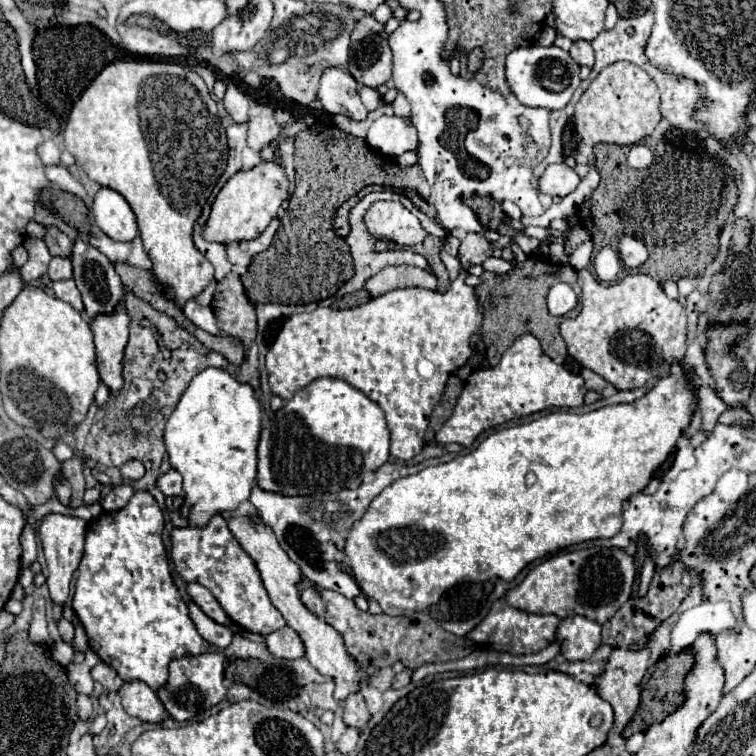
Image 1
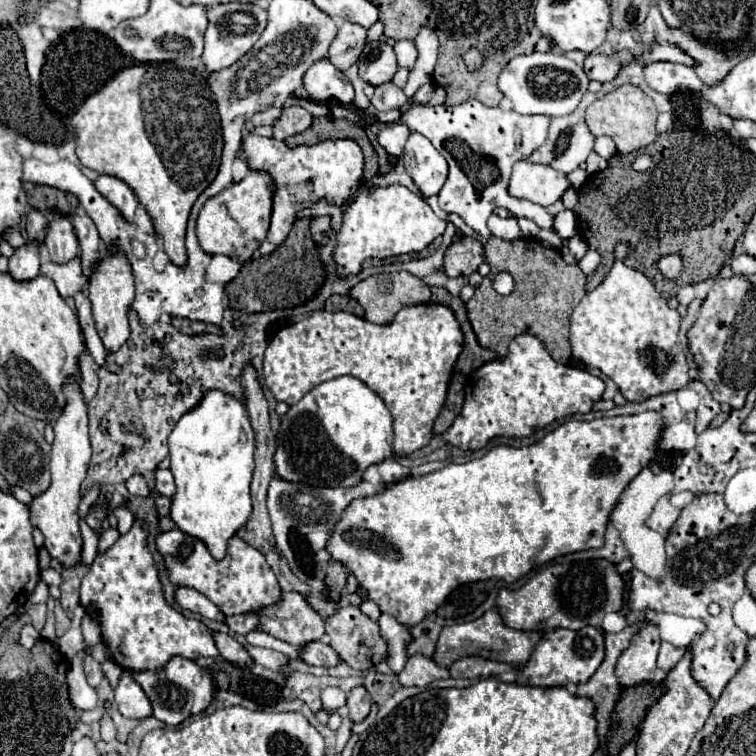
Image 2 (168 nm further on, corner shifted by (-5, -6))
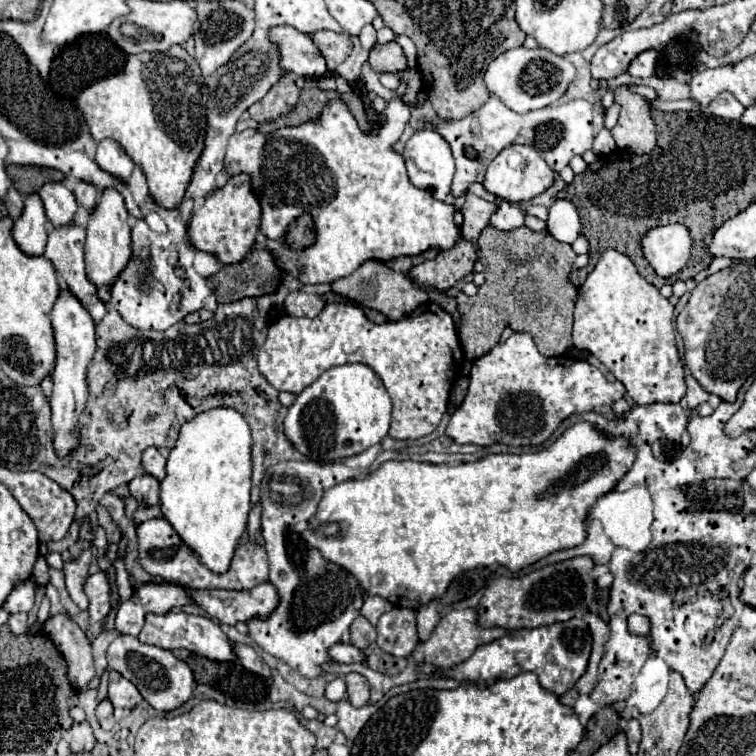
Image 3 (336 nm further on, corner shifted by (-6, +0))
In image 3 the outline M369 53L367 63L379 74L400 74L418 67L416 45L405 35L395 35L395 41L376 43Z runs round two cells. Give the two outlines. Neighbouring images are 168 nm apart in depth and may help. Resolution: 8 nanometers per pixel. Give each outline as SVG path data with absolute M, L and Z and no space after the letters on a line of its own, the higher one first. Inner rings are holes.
M395 35L395 42L402 47L402 51L404 52L404 56L406 56L407 60L407 69L417 68L418 57L414 42L412 42L412 40L405 35Z
M395 41L376 43L369 53L367 63L374 72L400 74L407 70L406 56L402 47Z

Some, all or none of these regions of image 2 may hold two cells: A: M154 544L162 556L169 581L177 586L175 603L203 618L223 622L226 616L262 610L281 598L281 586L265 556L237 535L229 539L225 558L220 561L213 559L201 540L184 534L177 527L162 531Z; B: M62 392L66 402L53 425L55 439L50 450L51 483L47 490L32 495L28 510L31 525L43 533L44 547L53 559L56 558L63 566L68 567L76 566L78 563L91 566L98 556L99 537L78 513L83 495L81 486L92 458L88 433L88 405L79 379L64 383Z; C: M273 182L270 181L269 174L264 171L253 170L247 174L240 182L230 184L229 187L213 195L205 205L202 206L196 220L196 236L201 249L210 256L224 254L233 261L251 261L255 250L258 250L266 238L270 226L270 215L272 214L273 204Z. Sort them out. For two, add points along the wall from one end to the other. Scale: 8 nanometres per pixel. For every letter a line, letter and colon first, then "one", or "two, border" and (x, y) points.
A: two, border (177, 587), (192, 587), (200, 591), (225, 616)
B: two, border (79, 517), (78, 531), (82, 541), (80, 562)
C: one

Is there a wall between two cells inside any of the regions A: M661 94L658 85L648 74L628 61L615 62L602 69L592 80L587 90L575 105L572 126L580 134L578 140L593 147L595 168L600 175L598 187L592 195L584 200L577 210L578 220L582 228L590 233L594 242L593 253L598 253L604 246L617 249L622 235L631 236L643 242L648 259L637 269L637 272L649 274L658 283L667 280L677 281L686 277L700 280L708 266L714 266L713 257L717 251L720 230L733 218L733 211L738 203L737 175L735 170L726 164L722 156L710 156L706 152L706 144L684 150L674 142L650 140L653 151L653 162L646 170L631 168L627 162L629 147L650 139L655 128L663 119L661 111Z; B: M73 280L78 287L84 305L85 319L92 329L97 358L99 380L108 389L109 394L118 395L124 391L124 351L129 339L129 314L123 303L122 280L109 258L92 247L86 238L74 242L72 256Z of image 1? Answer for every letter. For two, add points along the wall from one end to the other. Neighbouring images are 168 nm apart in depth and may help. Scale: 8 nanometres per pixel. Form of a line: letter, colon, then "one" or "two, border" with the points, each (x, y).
A: two, border (592, 146), (598, 142), (607, 142), (625, 144), (628, 147)
B: two, border (122, 303), (110, 314), (97, 315), (89, 322)

